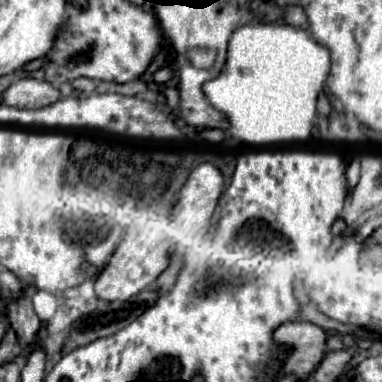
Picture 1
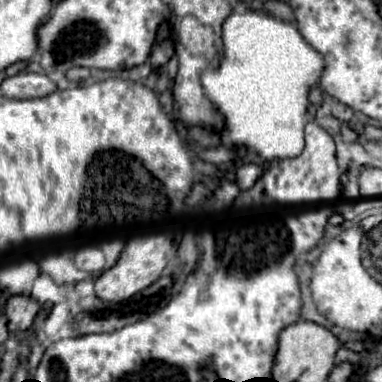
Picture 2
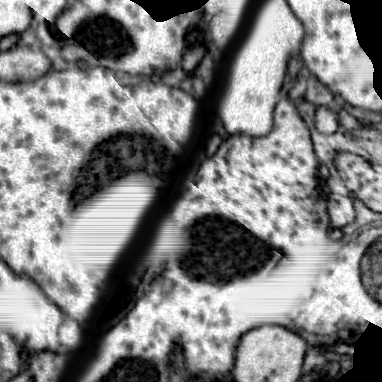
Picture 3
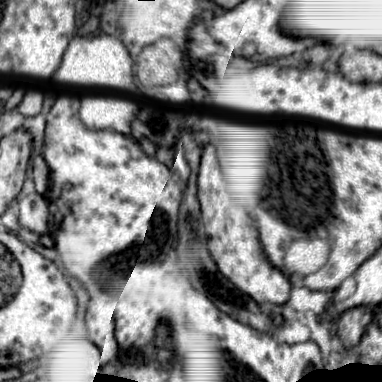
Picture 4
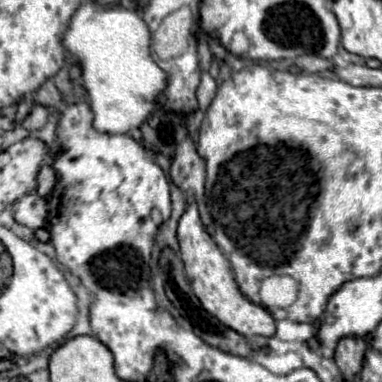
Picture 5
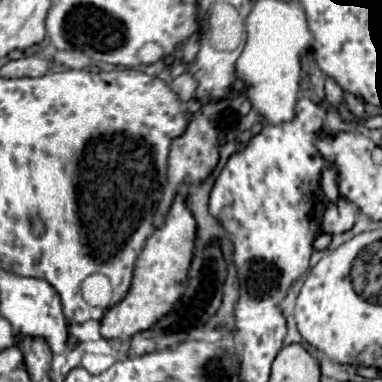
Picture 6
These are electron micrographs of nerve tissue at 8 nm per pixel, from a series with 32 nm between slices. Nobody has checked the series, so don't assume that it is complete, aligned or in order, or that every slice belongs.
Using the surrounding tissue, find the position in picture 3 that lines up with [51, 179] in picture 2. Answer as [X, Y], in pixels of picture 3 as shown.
[42, 156]

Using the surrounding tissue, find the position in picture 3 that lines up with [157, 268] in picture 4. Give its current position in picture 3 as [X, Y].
[199, 281]

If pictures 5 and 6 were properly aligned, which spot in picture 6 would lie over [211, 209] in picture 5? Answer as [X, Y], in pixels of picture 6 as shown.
[157, 196]

